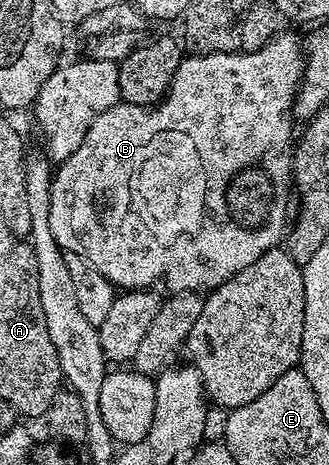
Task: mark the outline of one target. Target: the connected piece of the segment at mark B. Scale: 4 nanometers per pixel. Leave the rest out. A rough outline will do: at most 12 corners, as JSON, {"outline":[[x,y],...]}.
{"outline":[[293,30],[113,104],[50,185],[118,290],[219,288],[292,216]]}

